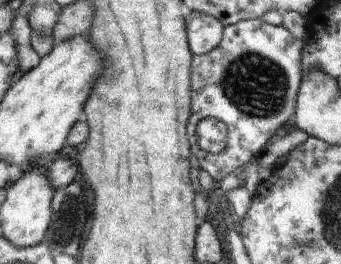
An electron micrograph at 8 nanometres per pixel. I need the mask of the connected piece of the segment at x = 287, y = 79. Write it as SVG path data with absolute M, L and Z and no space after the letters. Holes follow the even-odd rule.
M248 19L226 25L222 40L214 50L191 58L191 115L187 122L189 147L198 158L199 168L212 176L216 186L228 174L242 170L254 156L260 157L270 138L291 128L297 92L302 83L303 48L303 42L282 25ZM208 117L221 120L226 126L246 130L246 138L240 138L240 154L220 154L217 158L216 154L198 146L197 124Z

